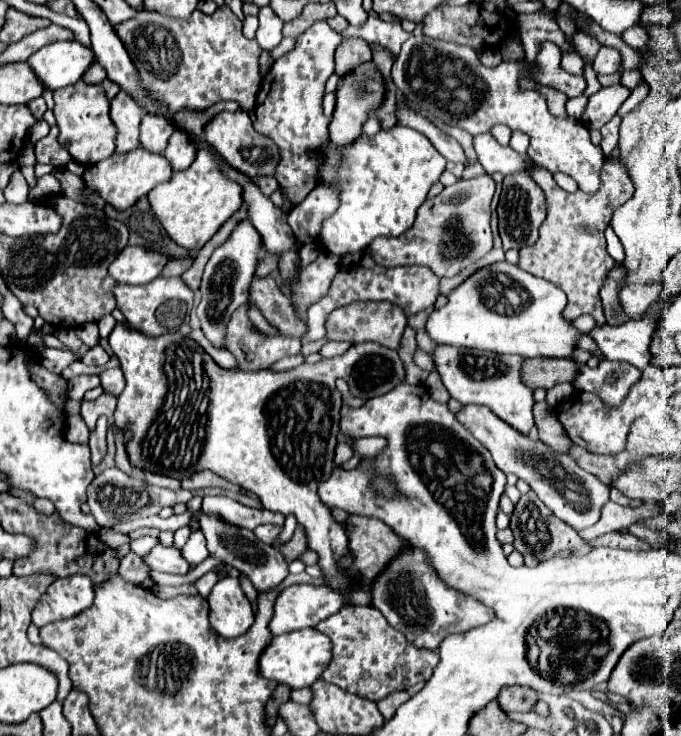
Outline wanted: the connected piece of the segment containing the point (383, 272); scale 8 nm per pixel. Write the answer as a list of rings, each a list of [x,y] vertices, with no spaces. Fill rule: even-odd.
[[[366,247],[364,251],[356,251],[356,253],[348,253],[342,257],[340,261],[340,269],[334,275],[328,293],[312,303],[312,307],[306,311],[306,321],[308,321],[308,333],[302,339],[302,343],[308,341],[316,341],[316,339],[324,339],[326,335],[326,319],[328,315],[342,307],[342,305],[350,305],[354,301],[388,301],[394,303],[398,307],[402,307],[406,311],[406,315],[416,315],[418,311],[424,311],[428,307],[432,307],[440,295],[440,279],[422,265],[404,265],[404,267],[380,267],[372,255],[370,249]]]

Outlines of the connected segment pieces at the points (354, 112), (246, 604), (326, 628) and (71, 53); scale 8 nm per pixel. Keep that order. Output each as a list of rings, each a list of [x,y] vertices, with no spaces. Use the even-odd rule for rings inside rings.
[[[374,63],[356,67],[356,71],[352,75],[348,75],[348,79],[342,79],[340,87],[336,91],[336,111],[334,111],[334,117],[330,123],[332,143],[338,147],[352,145],[356,141],[356,137],[360,135],[362,123],[370,117],[370,113],[374,113],[380,107],[382,99],[384,99],[384,81],[382,81],[380,73],[376,71]]]
[[[226,577],[218,581],[208,597],[210,623],[224,637],[240,637],[254,623],[254,611],[240,581]]]
[[[372,605],[356,607],[356,611],[342,607],[336,615],[318,623],[318,631],[328,635],[334,645],[332,663],[322,673],[322,679],[362,699],[380,701],[394,691],[416,685],[418,681],[428,681],[438,663],[436,651],[420,651],[412,647],[412,643],[406,643],[404,635],[392,629],[384,615]]]
[[[56,41],[36,51],[28,65],[48,89],[76,83],[94,63],[94,51],[76,41]]]

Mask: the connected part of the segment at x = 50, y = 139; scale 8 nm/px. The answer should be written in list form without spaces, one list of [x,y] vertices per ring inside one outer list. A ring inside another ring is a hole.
[[[52,127],[52,131],[36,143],[36,147],[34,147],[36,163],[48,163],[52,167],[64,167],[72,159],[68,155],[68,151],[56,143],[56,135],[58,135],[58,127]]]

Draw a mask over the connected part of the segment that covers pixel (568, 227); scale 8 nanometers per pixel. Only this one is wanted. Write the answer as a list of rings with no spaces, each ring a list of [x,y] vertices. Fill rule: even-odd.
[[[612,159],[610,163],[604,163],[600,171],[600,189],[596,193],[566,193],[556,185],[552,179],[552,173],[540,165],[534,165],[526,169],[528,175],[542,187],[548,203],[548,215],[540,227],[540,239],[532,247],[524,247],[520,251],[520,267],[536,277],[544,277],[546,281],[552,281],[558,285],[566,297],[568,307],[564,309],[564,317],[574,321],[576,317],[590,313],[598,325],[604,325],[604,313],[600,303],[600,287],[604,283],[604,275],[616,265],[614,259],[606,253],[606,241],[604,241],[604,229],[612,219],[612,213],[624,205],[632,193],[634,185],[622,165],[620,159]]]

